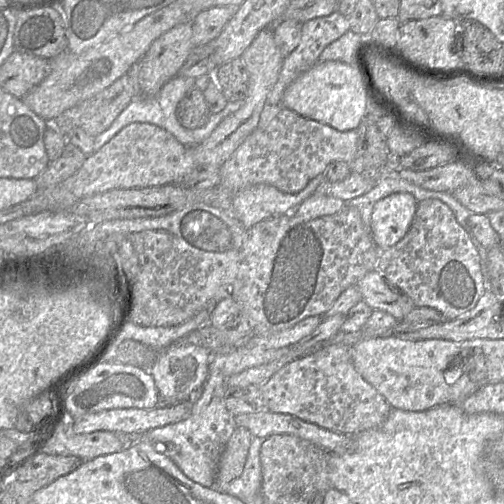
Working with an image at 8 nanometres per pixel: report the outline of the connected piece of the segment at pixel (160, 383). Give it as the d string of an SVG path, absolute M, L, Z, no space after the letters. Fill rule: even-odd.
M176 341L159 353L157 361L150 369L162 405L173 405L194 399L209 376L212 353L203 347Z

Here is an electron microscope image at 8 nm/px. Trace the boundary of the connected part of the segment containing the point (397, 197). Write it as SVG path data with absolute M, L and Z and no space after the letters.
M393 193L375 203L371 235L380 251L398 243L408 232L418 201L410 193Z

